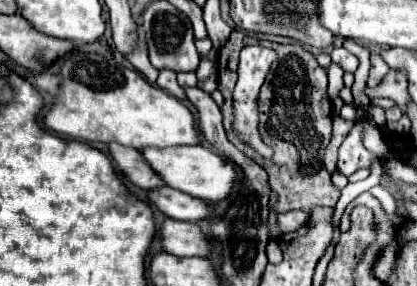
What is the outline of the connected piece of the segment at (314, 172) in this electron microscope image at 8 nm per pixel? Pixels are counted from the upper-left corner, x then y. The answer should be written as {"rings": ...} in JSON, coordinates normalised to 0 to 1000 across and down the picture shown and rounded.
{"rings":[[[655,154],[655,168],[664,182],[664,210],[655,217],[640,280],[631,287],[621,343],[621,392],[626,392],[621,462],[635,503],[655,517],[655,545],[621,552],[621,573],[640,594],[645,643],[669,678],[664,741],[693,734],[746,741],[755,720],[799,727],[818,685],[818,664],[794,636],[794,615],[775,573],[775,538],[794,490],[794,392],[799,392],[794,350],[784,336],[784,252],[760,224],[755,196],[717,154]]]}

